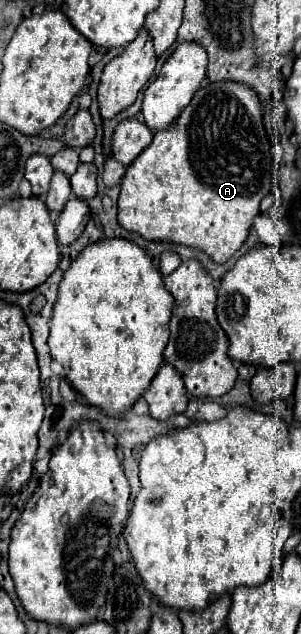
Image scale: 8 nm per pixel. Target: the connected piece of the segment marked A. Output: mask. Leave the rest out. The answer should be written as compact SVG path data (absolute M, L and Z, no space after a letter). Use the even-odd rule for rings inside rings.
M237 81L205 83L177 121L155 131L151 145L127 167L119 193L119 225L145 239L197 247L215 263L225 263L245 243L261 199L271 191L271 141L261 111L261 97L249 85Z

